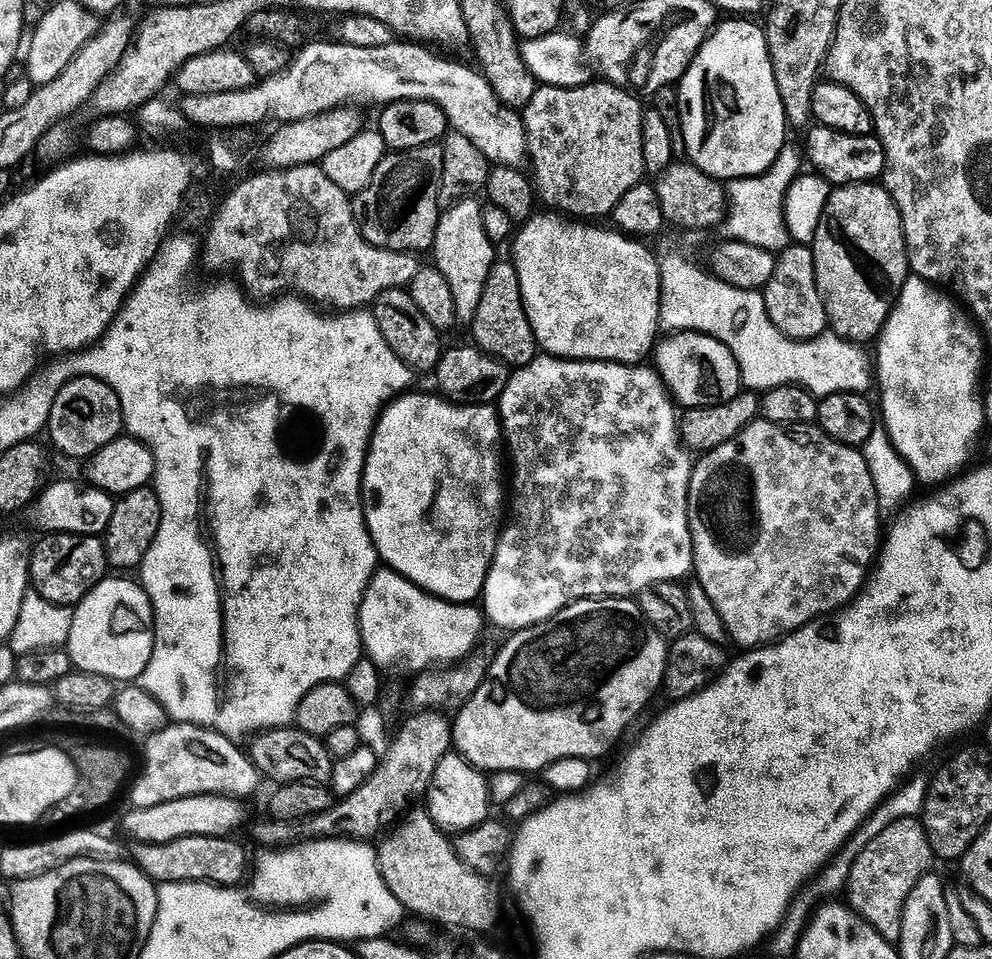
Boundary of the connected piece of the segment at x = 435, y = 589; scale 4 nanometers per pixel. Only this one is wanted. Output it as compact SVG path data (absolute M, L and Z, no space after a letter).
M405 394L392 401L376 421L376 430L372 434L372 442L368 445L368 460L364 464L364 517L372 535L379 559L393 572L404 576L417 588L423 588L447 603L457 606L468 606L481 599L484 583L496 553L496 544L500 541L502 525L506 516L506 468L500 465L500 448L502 452L502 429L500 413L491 404L453 404L439 395L412 396Z

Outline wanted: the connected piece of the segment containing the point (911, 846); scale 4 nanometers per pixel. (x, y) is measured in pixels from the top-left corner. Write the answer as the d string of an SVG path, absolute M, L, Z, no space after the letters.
M916 818L896 820L886 825L859 851L860 857L853 859L850 864L846 885L847 903L883 940L899 941L906 898L910 898L910 890L918 886L921 878L933 871L932 847L923 823Z

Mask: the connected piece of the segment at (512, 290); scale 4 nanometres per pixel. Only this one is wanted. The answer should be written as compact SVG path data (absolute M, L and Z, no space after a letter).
M497 262L492 265L490 274L482 290L482 302L478 302L478 312L470 325L475 347L501 360L509 369L524 368L537 359L538 345L527 312L523 306L523 298L519 288L519 278L515 263Z

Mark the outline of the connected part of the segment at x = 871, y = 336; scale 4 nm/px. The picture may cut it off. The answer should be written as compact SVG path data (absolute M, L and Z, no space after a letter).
M865 182L837 187L828 198L812 253L818 294L824 303L831 331L847 341L875 341L883 332L884 323L895 308L900 291L910 275L902 214L883 183Z

